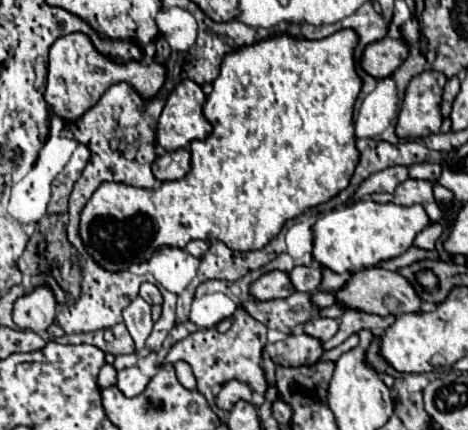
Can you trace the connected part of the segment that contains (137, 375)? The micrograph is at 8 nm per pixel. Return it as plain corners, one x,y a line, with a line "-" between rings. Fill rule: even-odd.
128,367
118,371
118,383
116,387
126,395
126,397
136,397
138,393
142,393
142,389
146,389
150,377
146,377
138,367

